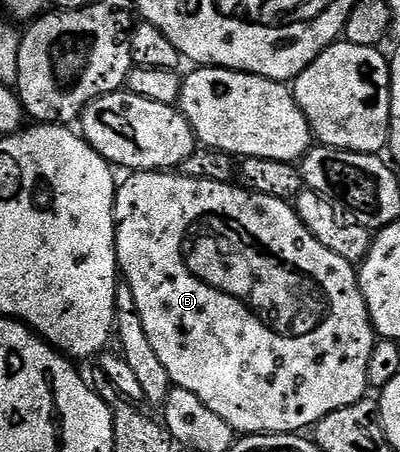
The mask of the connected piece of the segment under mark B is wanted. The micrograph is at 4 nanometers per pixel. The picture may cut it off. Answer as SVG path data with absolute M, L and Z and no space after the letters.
M145 169L143 171L129 172L125 177L128 178L126 178L125 181L123 178L123 180L119 182L116 190L116 263L123 280L130 287L135 297L136 310L142 319L142 325L146 327L146 335L151 341L151 346L156 350L158 359L162 359L162 367L166 367L166 371L170 375L170 379L175 388L190 391L190 395L198 395L198 399L202 399L202 403L206 403L206 407L210 407L210 411L214 411L214 415L222 415L222 419L226 419L226 423L230 423L230 427L235 429L237 434L240 435L255 435L257 433L300 433L301 431L308 431L316 426L319 421L326 419L326 415L330 415L342 407L350 407L354 403L363 401L369 396L368 368L370 367L370 355L378 340L378 334L376 330L372 328L372 320L368 314L368 305L365 303L364 296L360 290L357 266L351 261L342 259L342 255L334 255L334 251L330 251L330 247L322 247L322 243L318 243L316 236L308 230L306 223L302 223L302 219L296 214L295 208L293 208L285 198L253 193L251 189L241 187L236 183L185 177L183 172L180 171Z

